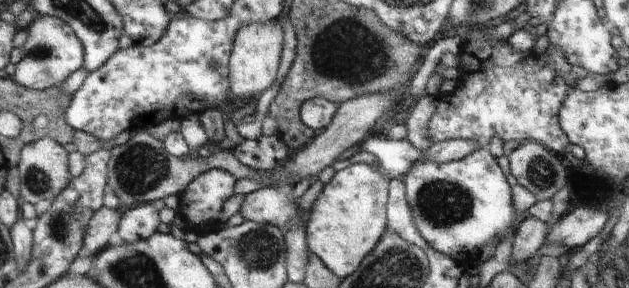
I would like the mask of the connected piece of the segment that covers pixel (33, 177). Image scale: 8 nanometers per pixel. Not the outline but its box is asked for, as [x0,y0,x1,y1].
[17,137,72,212]

